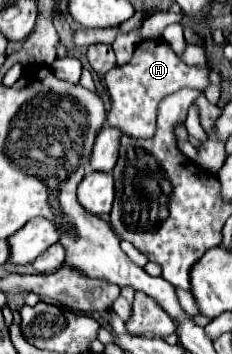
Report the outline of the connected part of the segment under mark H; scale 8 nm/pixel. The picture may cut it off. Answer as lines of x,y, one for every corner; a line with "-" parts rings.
149,38
135,48
135,54
127,66
109,70
105,74
105,82
111,94
107,124
133,138
151,138
157,128
155,120
159,102
167,94
173,94
185,86
199,88
203,92
209,84
209,68
191,68
175,56
175,52
163,38

